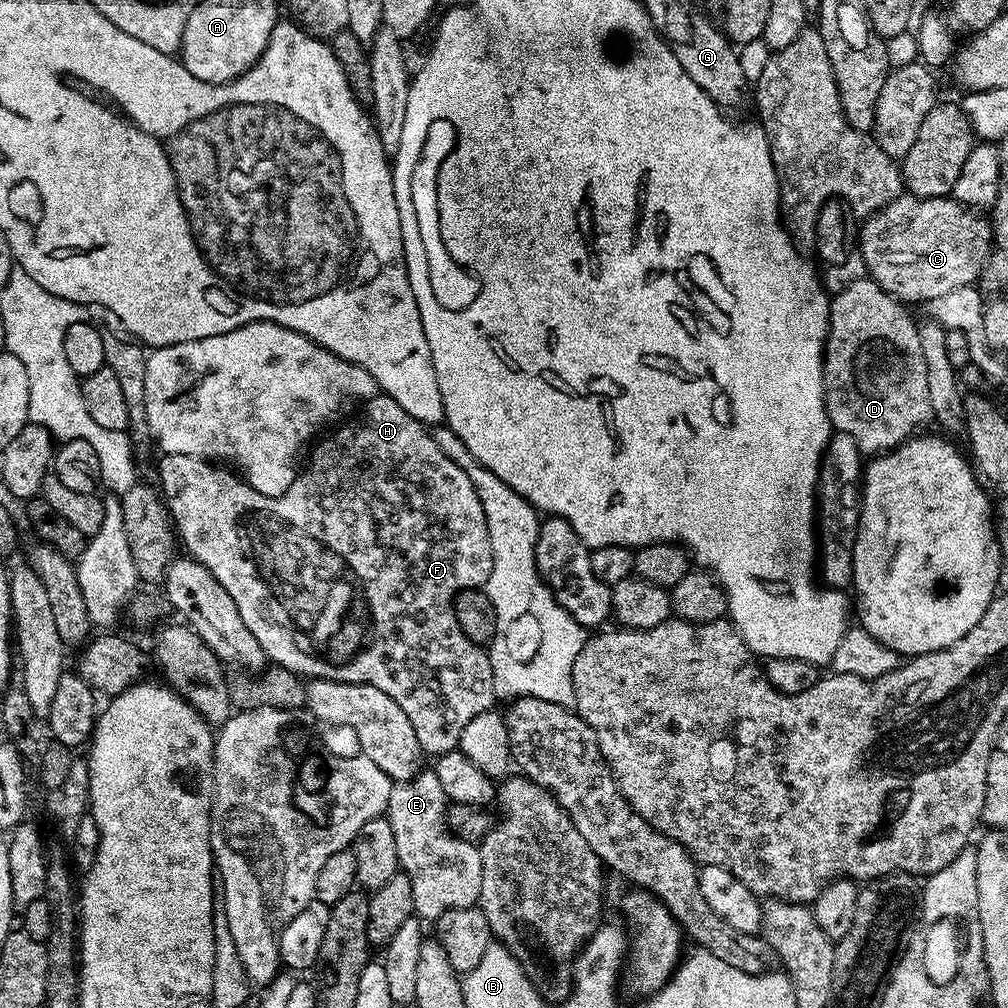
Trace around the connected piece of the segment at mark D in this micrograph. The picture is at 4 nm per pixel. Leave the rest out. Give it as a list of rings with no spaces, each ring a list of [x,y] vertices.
[[[863,279],[846,285],[830,300],[824,399],[833,426],[853,436],[862,451],[879,454],[911,440],[933,414],[917,321],[912,321],[911,311],[878,282]]]

